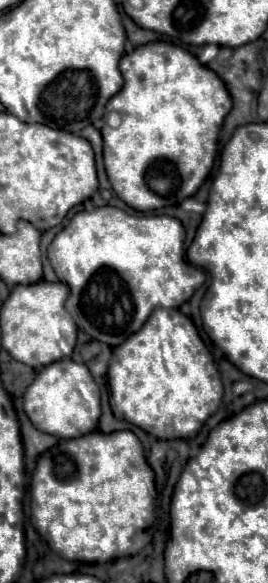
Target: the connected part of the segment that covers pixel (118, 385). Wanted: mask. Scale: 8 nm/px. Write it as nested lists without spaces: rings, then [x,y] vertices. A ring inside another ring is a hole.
[[[155,308],[139,332],[129,336],[123,344],[111,348],[112,358],[107,376],[109,402],[115,417],[131,422],[161,440],[175,440],[193,436],[205,424],[205,420],[217,412],[223,398],[219,370],[211,358],[211,352],[199,338],[197,328],[181,310]]]

